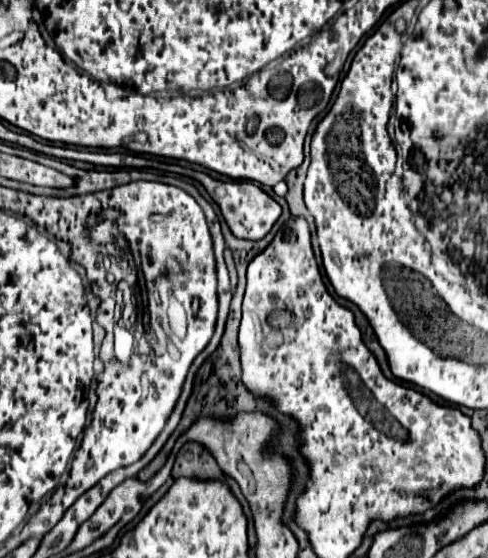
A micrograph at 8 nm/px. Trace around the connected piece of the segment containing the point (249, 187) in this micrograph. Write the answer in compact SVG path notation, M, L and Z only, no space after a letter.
M195 172L195 180L201 182L205 186L205 190L209 192L209 196L219 204L227 226L231 228L233 236L237 236L237 238L261 240L271 232L273 224L281 216L281 206L253 182L223 182L223 180L211 178L205 172Z

